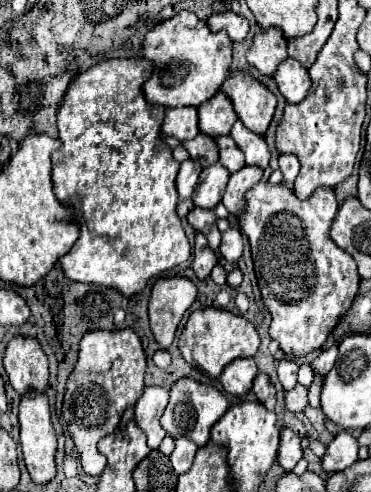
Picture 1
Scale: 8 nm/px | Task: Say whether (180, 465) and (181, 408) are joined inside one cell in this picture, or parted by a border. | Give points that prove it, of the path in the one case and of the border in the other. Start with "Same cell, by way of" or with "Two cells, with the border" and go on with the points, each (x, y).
Two cells, with the border (174, 439), (190, 439), (199, 447)

